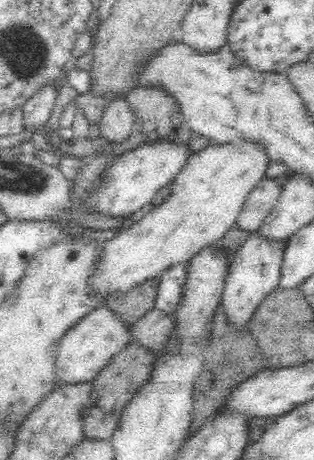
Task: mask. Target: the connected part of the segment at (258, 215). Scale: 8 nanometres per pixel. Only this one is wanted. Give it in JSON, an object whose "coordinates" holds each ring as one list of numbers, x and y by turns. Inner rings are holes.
{"coordinates":[[265,177,260,180,260,183,249,193,234,226,245,232,260,230,267,215,279,200,279,192,278,179]]}

